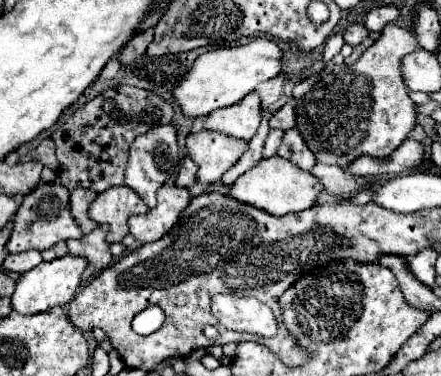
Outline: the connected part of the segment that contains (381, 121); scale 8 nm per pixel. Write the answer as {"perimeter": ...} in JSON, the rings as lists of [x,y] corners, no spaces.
{"perimeter":[[[388,24],[384,30],[382,30],[382,34],[380,34],[380,38],[352,64],[352,66],[346,66],[346,64],[340,64],[340,66],[336,66],[334,62],[330,62],[330,64],[326,64],[326,68],[322,70],[322,72],[318,72],[318,74],[312,74],[312,76],[308,76],[306,80],[302,80],[302,82],[298,82],[296,86],[294,86],[294,90],[292,90],[292,96],[294,96],[294,112],[296,112],[296,128],[300,130],[300,134],[302,134],[302,138],[304,138],[304,142],[306,142],[306,146],[314,152],[314,156],[316,156],[316,160],[318,162],[322,162],[322,164],[336,164],[336,166],[340,166],[340,168],[346,168],[350,162],[354,162],[356,158],[360,158],[360,156],[372,156],[372,158],[386,158],[386,156],[390,156],[404,140],[406,140],[406,136],[414,130],[414,126],[416,126],[416,112],[414,112],[414,104],[412,104],[412,100],[408,98],[408,90],[406,90],[406,86],[404,86],[404,80],[402,80],[402,70],[400,70],[400,60],[402,60],[402,56],[406,54],[406,52],[414,52],[414,50],[418,50],[420,46],[418,46],[418,42],[416,42],[416,36],[414,36],[414,32],[410,30],[410,28],[402,28],[402,26],[398,26],[398,24]]]}

